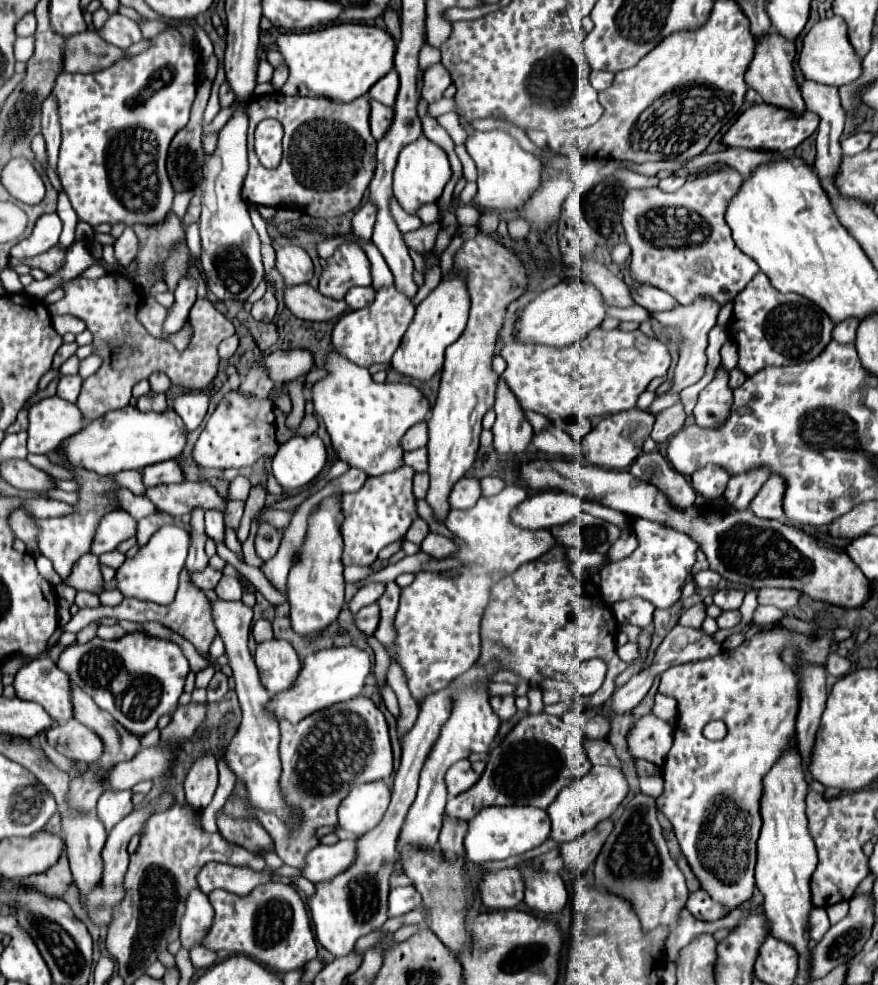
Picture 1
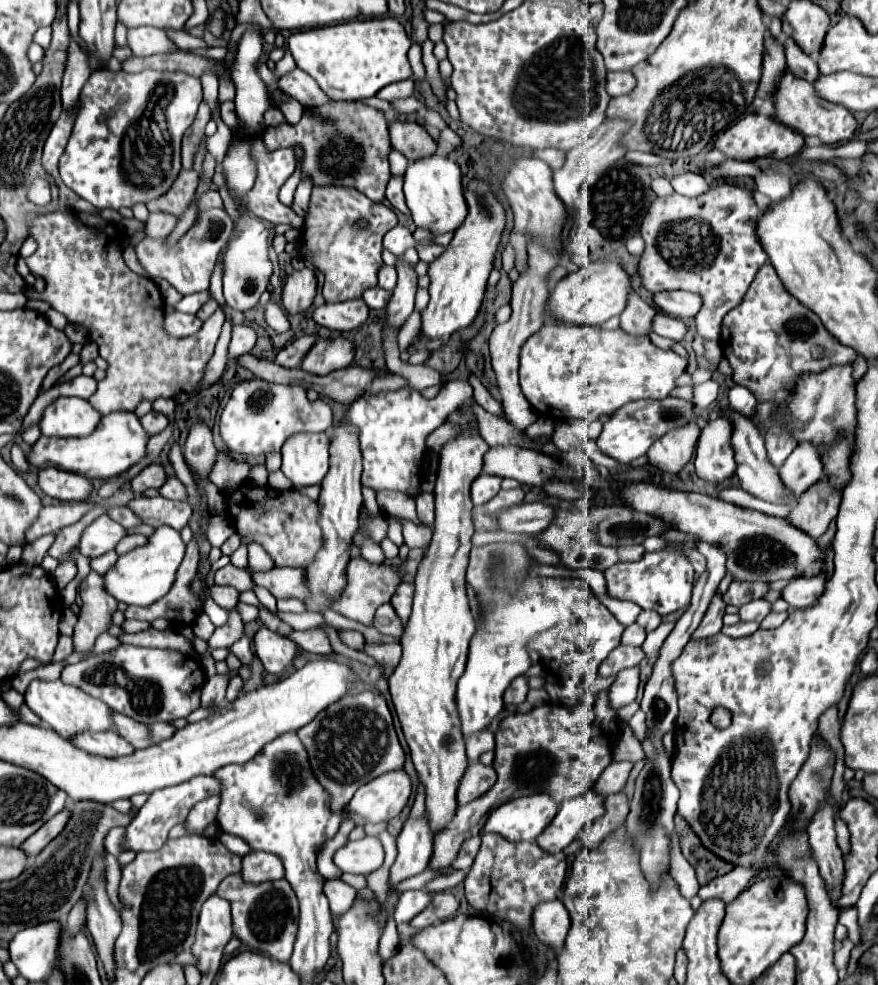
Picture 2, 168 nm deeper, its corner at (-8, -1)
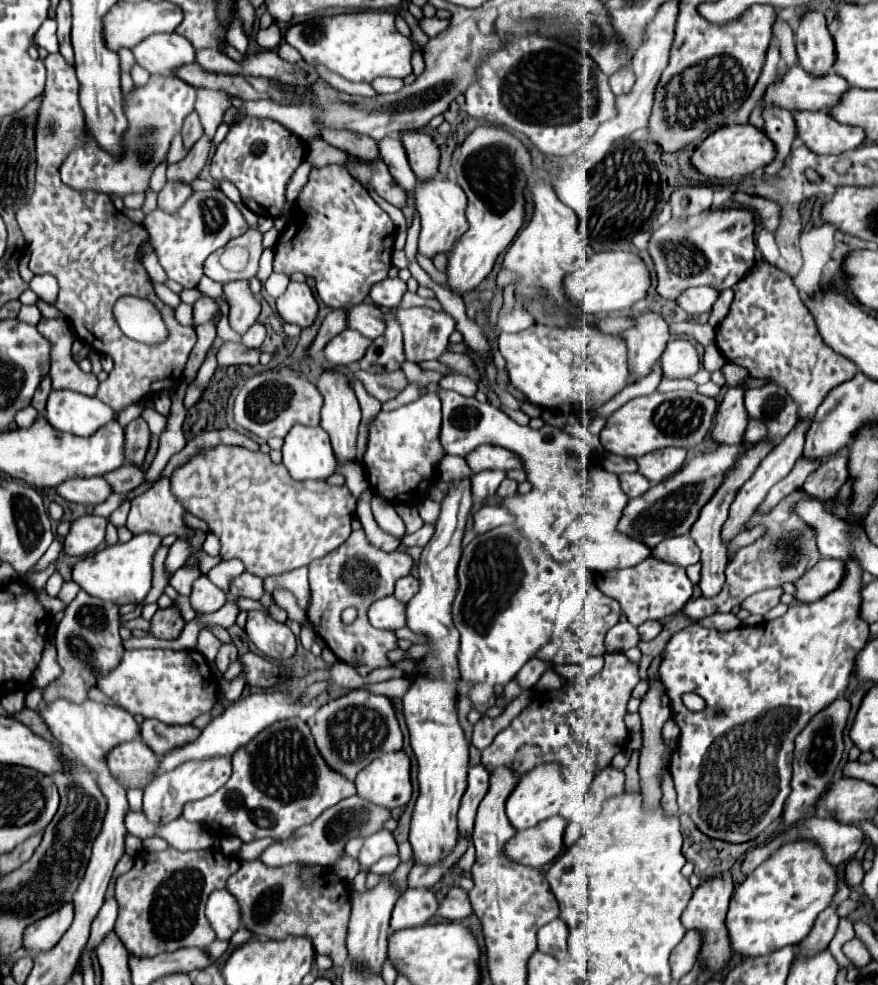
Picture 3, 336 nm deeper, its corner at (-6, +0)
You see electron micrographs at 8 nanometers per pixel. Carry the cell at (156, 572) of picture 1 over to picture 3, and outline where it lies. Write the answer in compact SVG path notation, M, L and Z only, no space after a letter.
M141 533L127 543L117 543L113 547L101 549L73 567L73 581L79 583L81 589L87 591L89 595L103 601L113 601L117 605L125 605L127 601L141 603L151 589L153 557L161 547L161 541L163 537L157 533Z

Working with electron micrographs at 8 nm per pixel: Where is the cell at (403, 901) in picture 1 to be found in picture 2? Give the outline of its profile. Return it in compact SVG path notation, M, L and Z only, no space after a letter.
M407 890L399 896L393 918L397 924L411 922L419 912L423 912L431 902L431 894L427 890Z

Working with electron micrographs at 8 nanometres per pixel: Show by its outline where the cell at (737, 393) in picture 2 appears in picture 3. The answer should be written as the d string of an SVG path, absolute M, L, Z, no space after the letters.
M749 417L747 429L745 429L745 439L749 439L749 443L755 443L759 439L765 437L765 425L753 417Z

